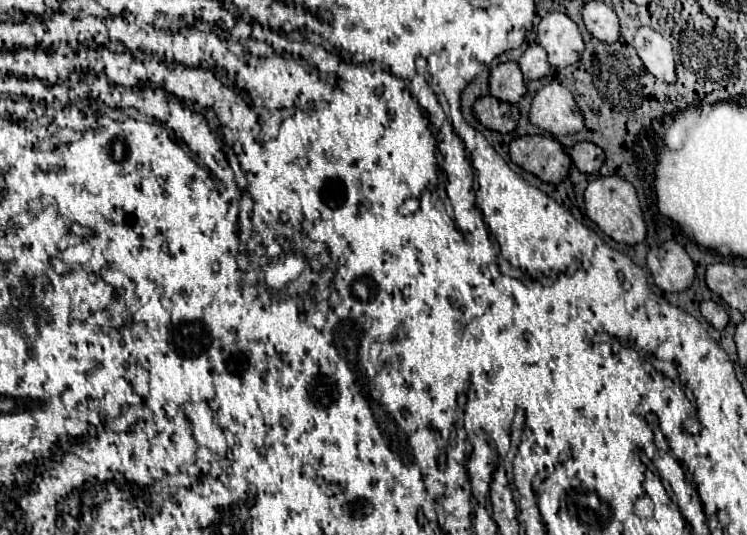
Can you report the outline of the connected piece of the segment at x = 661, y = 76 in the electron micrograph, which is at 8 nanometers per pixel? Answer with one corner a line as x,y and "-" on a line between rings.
639,27
633,39
633,47
643,61
645,69
657,77
659,81
673,83
675,81
675,61
671,43
653,31
651,27

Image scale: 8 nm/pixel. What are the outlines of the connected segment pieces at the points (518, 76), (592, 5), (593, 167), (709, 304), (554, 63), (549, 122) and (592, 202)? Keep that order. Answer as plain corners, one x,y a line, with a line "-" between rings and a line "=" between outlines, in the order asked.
515,61
499,63
489,73
489,93
499,101
517,103
525,93
525,81
=
587,1
581,7
581,17
587,31
599,41
613,43
619,39
619,19
603,1
=
583,141
583,143
577,143
577,145
569,147
567,153
569,153
573,165
581,173
595,173
595,171
599,171
599,167
605,161
603,149
593,145
593,143
589,143
589,141
=
703,301
701,303
701,315
719,331
722,331
723,327
727,325
727,321
729,321
727,311
715,301
=
547,13
537,27
537,41
547,51
547,61
551,67
567,67
579,61
583,53
583,39
577,25
565,13
=
557,81
547,83
535,93
529,121
551,135
567,135
583,129
583,115
573,95
=
599,177
599,179
593,179
589,183
589,187
585,189
585,211
587,211
587,217
605,235
609,235
617,243
635,245
635,243
641,243
645,239
647,229
645,229
645,223
643,223
643,215
641,215
637,193
635,193
633,185
627,183
621,177

